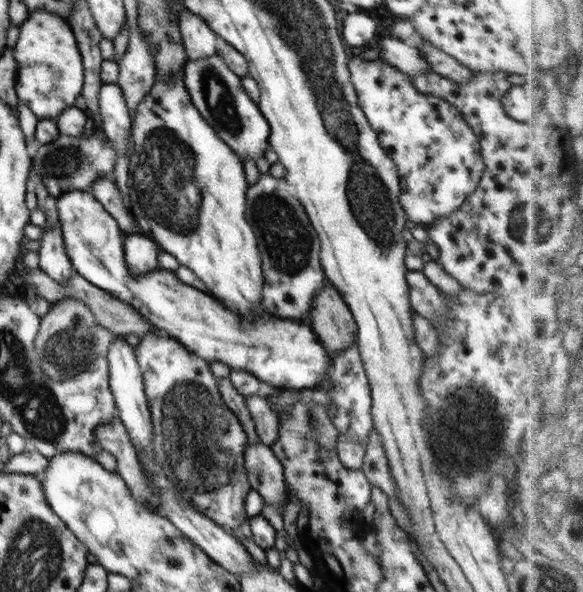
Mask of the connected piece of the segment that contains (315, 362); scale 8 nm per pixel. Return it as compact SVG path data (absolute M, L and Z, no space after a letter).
M70 191L57 200L58 224L74 272L131 305L160 333L172 336L209 363L221 361L230 369L247 371L276 389L314 388L328 379L332 356L309 323L269 316L243 318L210 293L182 283L169 270L132 276L126 266L121 229L92 193Z

